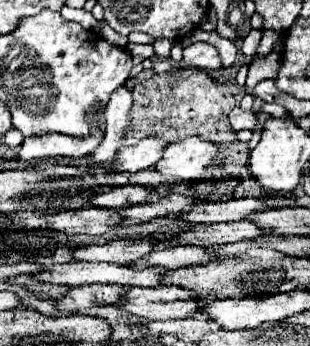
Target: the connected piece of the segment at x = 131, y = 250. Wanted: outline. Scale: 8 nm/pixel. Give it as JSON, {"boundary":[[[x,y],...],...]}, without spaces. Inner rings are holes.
{"boundary":[[[115,239],[105,245],[83,245],[73,251],[75,261],[105,261],[115,265],[127,265],[143,255],[151,253],[153,241],[151,239],[139,239],[139,241],[125,241]]]}

